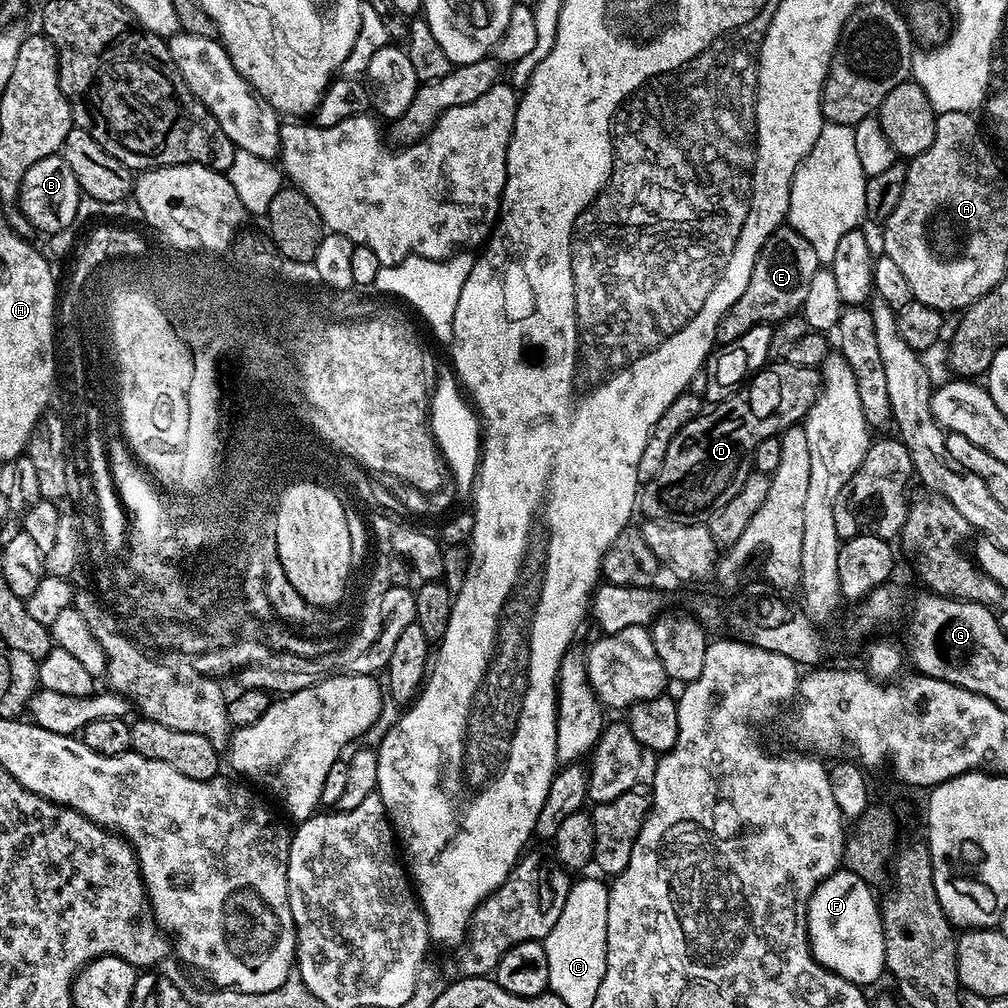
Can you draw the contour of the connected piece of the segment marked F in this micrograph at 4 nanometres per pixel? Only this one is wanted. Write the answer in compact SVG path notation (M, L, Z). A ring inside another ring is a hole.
M837 870L831 872L831 874L823 880L818 887L814 890L814 894L808 900L808 945L812 951L812 957L818 961L826 970L830 970L834 974L838 974L842 978L846 978L852 984L858 984L861 986L869 986L880 975L885 975L886 969L884 966L884 923L880 917L880 904L878 903L878 896L874 893L873 885L868 884L864 879L858 874L849 872L847 870Z

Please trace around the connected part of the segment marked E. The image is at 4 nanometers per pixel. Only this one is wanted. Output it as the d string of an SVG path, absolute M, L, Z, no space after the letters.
M787 226L774 229L760 248L754 270L750 270L750 282L746 282L746 290L742 290L742 298L738 298L738 302L726 310L722 322L718 322L716 344L729 344L754 330L754 326L775 326L787 316L797 315L804 307L806 290L810 290L810 282L821 266L818 254L814 254L810 242L806 242L802 234Z

